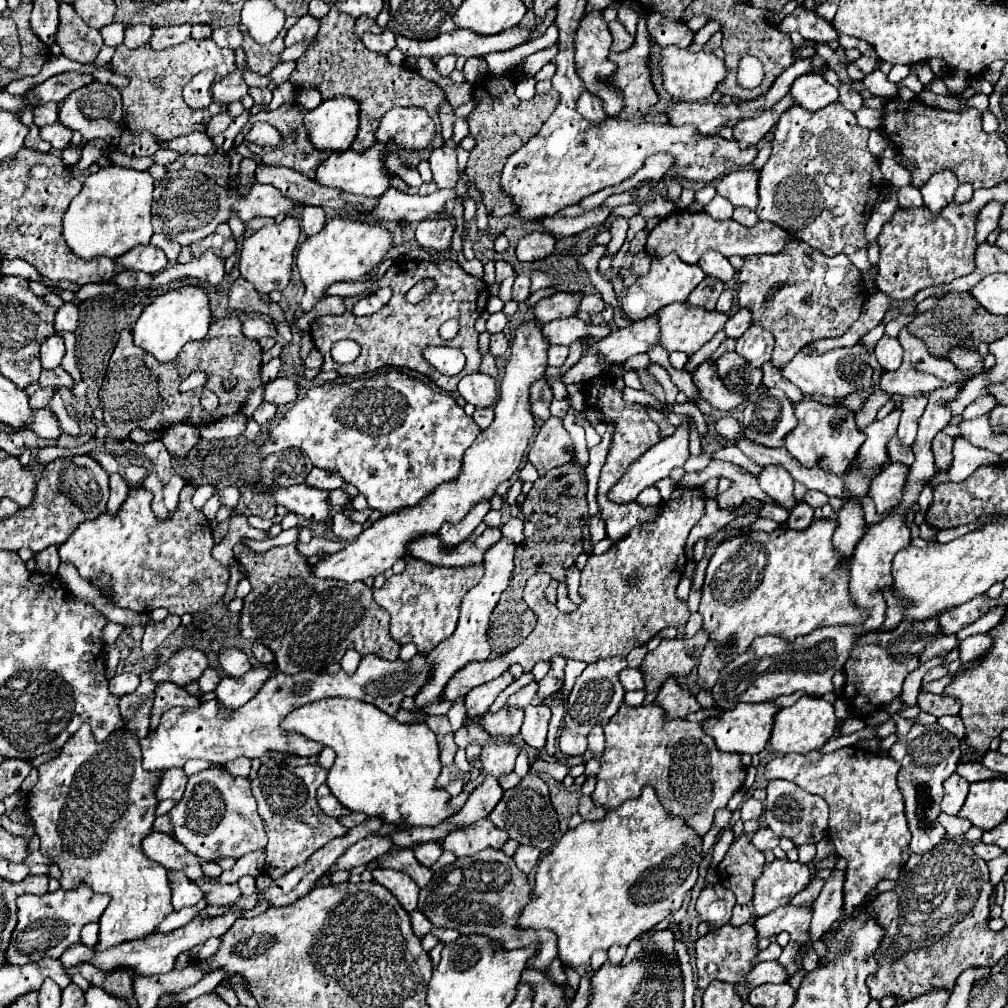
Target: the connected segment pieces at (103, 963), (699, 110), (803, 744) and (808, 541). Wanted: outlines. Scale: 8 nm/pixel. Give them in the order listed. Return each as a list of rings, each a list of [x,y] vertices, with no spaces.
[[[233,910],[233,914],[221,914],[221,918],[213,918],[213,922],[197,922],[197,918],[193,918],[189,924],[185,924],[185,926],[181,926],[177,930],[171,930],[171,932],[165,932],[165,934],[153,934],[153,936],[147,936],[147,938],[131,940],[131,942],[123,942],[123,944],[115,946],[113,950],[105,950],[101,954],[95,954],[91,948],[85,948],[81,942],[77,942],[77,944],[69,946],[69,950],[65,950],[65,954],[61,956],[61,962],[63,962],[65,968],[75,966],[77,962],[91,962],[101,970],[113,970],[117,966],[131,966],[143,976],[167,974],[167,972],[171,972],[175,968],[173,962],[181,952],[187,952],[193,946],[203,944],[211,936],[221,938],[233,926],[233,922],[239,920],[241,916],[243,916],[241,910]]]
[[[799,58],[799,60],[795,60],[795,62],[773,82],[773,86],[769,88],[769,92],[763,94],[761,98],[755,98],[753,102],[745,102],[745,100],[741,100],[739,104],[713,104],[713,102],[693,102],[693,104],[687,104],[687,102],[679,102],[679,104],[671,104],[669,108],[665,108],[665,112],[667,112],[669,122],[671,122],[673,126],[693,124],[701,134],[711,134],[711,132],[715,132],[717,128],[721,128],[723,124],[727,124],[727,122],[731,122],[731,120],[757,118],[759,114],[763,114],[765,110],[769,110],[769,108],[771,108],[773,104],[777,104],[785,94],[789,94],[789,86],[793,84],[793,80],[795,80],[797,76],[801,76],[801,74],[821,74],[821,76],[825,76],[825,72],[831,70],[829,64],[823,64],[819,70],[813,70],[811,62],[813,62],[813,58]]]
[[[801,696],[793,706],[781,708],[775,714],[775,718],[773,718],[773,732],[771,732],[769,744],[779,754],[789,754],[789,752],[807,754],[811,750],[821,748],[833,736],[835,726],[837,726],[837,718],[835,718],[833,706],[829,702],[825,702],[823,698]]]
[[[815,520],[807,530],[777,530],[777,532],[753,532],[749,536],[737,536],[717,546],[709,560],[699,614],[703,616],[703,628],[709,632],[709,640],[717,642],[719,658],[737,656],[749,644],[763,634],[773,634],[785,640],[795,640],[801,634],[811,634],[823,626],[859,626],[865,622],[865,612],[857,610],[849,598],[849,570],[835,572],[837,554],[831,544],[835,520]]]

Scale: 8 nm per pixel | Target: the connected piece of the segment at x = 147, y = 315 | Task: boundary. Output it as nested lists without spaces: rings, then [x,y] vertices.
[[[181,288],[167,292],[159,296],[155,302],[151,302],[139,316],[139,320],[133,326],[133,342],[135,346],[143,348],[151,356],[155,356],[161,362],[173,362],[179,354],[179,350],[189,340],[201,340],[207,336],[207,330],[211,326],[211,312],[209,312],[209,298],[203,288]]]

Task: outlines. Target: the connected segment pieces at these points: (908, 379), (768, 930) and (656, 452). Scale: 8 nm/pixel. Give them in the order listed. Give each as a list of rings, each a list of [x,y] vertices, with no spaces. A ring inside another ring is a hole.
[[[903,328],[899,332],[897,340],[905,348],[905,356],[903,356],[901,368],[897,368],[893,372],[885,372],[881,376],[879,386],[885,392],[889,392],[889,394],[901,394],[901,396],[913,396],[913,394],[925,394],[925,396],[929,396],[933,390],[941,388],[941,386],[949,386],[953,382],[965,382],[965,374],[957,374],[957,370],[953,370],[953,362],[929,354],[927,348],[925,348],[925,344],[919,342],[915,336],[911,336],[907,332],[907,328]]]
[[[787,904],[787,906],[781,906],[781,908],[769,912],[763,918],[755,920],[755,928],[757,928],[759,938],[765,938],[765,936],[771,938],[771,936],[777,936],[779,932],[785,930],[791,934],[793,942],[803,944],[809,940],[807,930],[809,930],[811,916],[813,916],[811,904],[801,904],[801,906]]]
[[[685,416],[685,422],[677,426],[675,434],[663,438],[659,444],[655,444],[651,450],[647,450],[647,452],[625,472],[625,476],[619,480],[619,484],[613,486],[613,490],[611,490],[611,494],[609,494],[611,500],[623,502],[623,504],[625,504],[625,502],[631,502],[633,498],[637,498],[637,494],[639,494],[643,488],[653,486],[655,482],[667,478],[673,468],[683,468],[685,462],[687,462],[687,458],[689,458],[689,424],[691,424],[691,422],[693,422],[693,418],[691,418],[691,416]]]

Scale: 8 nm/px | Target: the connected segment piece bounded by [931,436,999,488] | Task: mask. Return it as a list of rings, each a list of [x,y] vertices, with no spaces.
[[[957,436],[955,438],[955,446],[953,446],[953,466],[947,472],[939,472],[937,478],[933,478],[933,488],[937,484],[945,484],[945,482],[963,482],[977,466],[983,464],[997,464],[999,462],[999,454],[977,448],[973,444],[969,444],[965,438]]]

